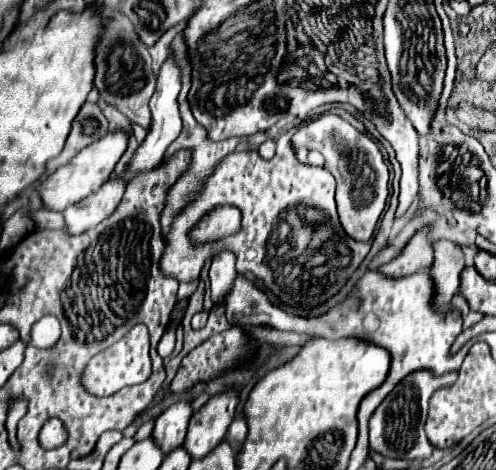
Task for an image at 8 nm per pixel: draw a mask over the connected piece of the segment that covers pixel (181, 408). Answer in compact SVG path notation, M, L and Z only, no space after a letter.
M186 400L174 402L168 406L158 418L154 426L154 440L162 448L162 452L172 452L174 448L184 444L188 432L188 420L192 416L192 404Z

